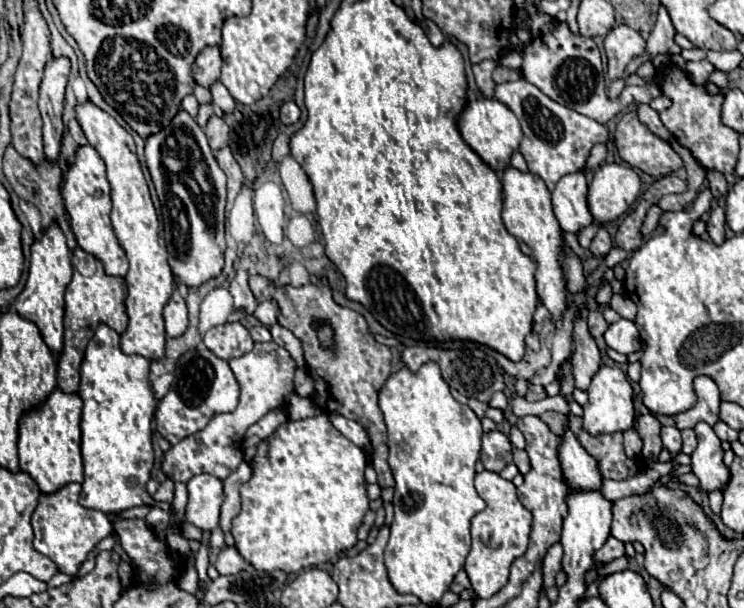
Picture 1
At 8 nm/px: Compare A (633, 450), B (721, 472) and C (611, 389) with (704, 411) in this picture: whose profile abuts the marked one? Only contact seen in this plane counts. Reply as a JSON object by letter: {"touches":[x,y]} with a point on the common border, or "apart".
{"A":"apart","B":{"touches":[704,421]},"C":"apart"}

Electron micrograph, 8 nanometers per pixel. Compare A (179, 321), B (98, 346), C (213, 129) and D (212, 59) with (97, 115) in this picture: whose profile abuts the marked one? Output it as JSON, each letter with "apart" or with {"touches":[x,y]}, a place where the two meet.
{"A":{"touches":[163,311]},"B":{"touches":[131,354]},"C":"apart","D":"apart"}

